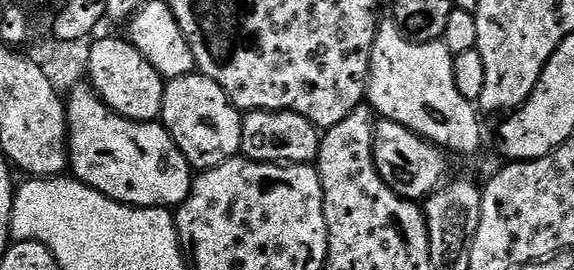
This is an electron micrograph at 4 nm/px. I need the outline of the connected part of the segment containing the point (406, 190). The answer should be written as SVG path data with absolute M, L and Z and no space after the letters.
M380 119L377 122L372 152L382 181L386 181L386 185L390 185L390 189L403 199L423 201L449 178L449 156L441 148L418 133L406 129L406 125L398 125L389 119Z

